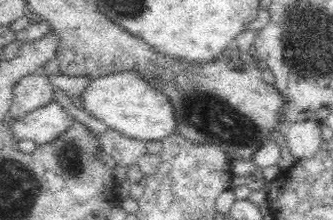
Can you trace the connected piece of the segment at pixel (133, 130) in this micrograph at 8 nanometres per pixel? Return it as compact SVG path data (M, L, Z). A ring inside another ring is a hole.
M122 72L122 74L98 74L90 76L86 88L80 94L82 110L90 116L102 120L108 130L116 130L128 138L136 140L162 140L168 134L176 130L174 114L168 104L168 100L152 90L140 76L134 72Z

